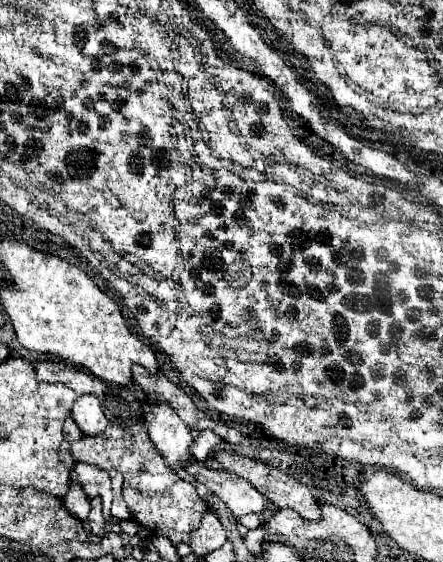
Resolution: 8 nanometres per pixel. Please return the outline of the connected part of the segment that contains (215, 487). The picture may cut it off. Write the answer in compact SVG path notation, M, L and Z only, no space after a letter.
M195 462L187 466L187 472L201 484L205 484L215 496L219 496L235 514L235 518L241 518L243 514L265 514L269 508L269 500L263 498L249 482L243 478L231 474L231 472L219 472L209 470L203 462Z

